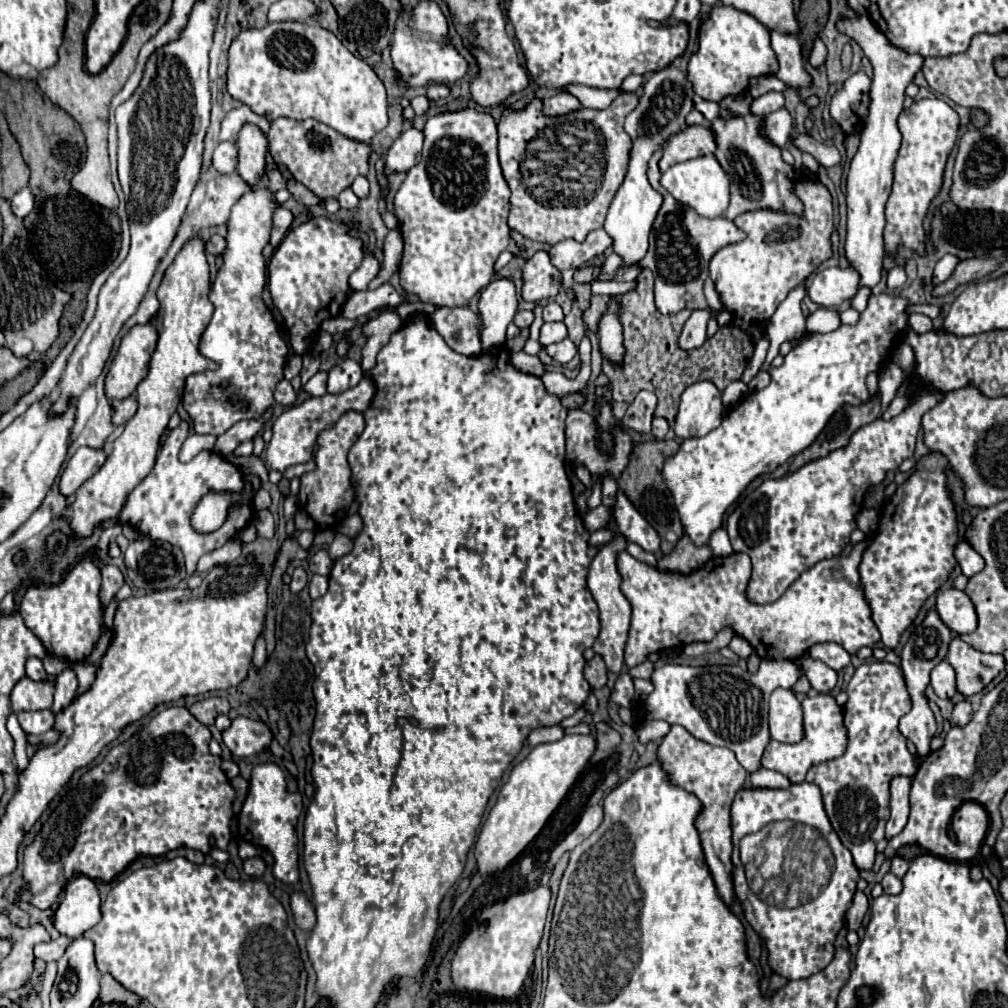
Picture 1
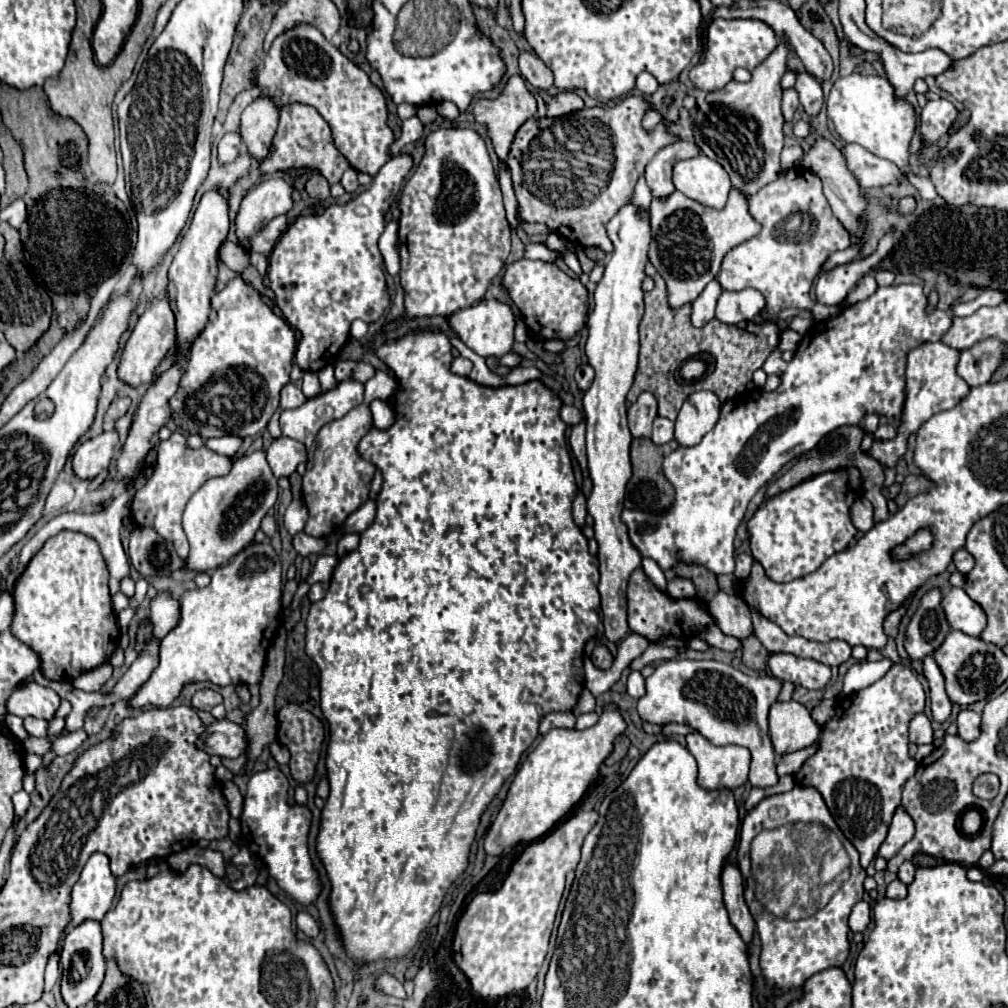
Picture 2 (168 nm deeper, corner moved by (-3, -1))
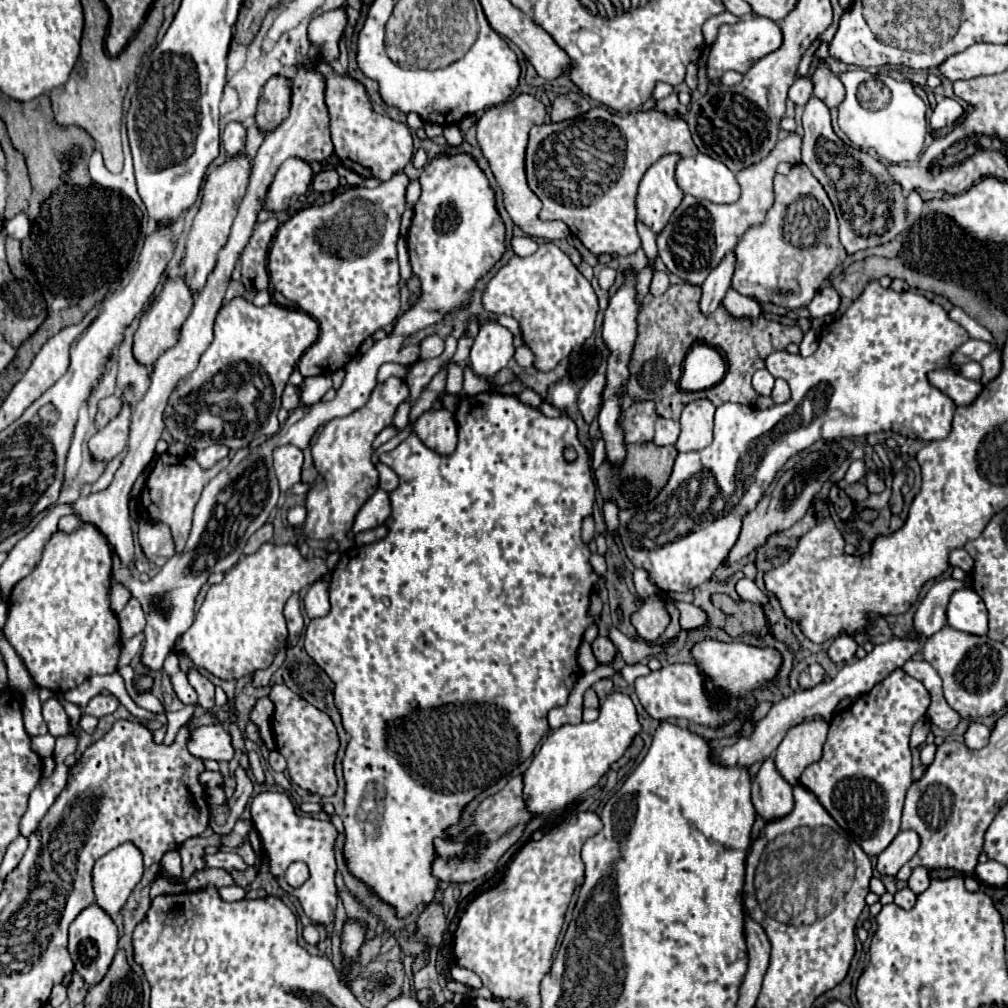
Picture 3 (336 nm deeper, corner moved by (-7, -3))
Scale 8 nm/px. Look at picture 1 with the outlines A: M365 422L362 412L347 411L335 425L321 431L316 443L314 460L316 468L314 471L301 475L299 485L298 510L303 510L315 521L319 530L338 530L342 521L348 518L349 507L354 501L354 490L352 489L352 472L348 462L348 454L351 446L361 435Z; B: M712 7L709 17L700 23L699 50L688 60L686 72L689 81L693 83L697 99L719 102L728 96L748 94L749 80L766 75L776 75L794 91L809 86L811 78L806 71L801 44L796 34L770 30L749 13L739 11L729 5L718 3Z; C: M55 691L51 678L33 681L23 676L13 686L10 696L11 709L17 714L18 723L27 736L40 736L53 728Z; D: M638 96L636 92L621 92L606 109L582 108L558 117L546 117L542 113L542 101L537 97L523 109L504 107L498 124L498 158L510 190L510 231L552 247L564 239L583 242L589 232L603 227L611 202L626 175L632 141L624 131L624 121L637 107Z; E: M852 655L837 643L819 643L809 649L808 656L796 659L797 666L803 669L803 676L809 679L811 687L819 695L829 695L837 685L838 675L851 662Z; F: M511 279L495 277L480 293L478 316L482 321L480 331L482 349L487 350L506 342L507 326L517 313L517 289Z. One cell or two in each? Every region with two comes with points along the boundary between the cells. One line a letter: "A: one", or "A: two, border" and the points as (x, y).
A: one
B: two, border (770, 30), (769, 43), (777, 61), (776, 74)
C: two, border (51, 710), (22, 710), (17, 714)
D: one
E: two, border (808, 656), (824, 662), (840, 673)
F: one

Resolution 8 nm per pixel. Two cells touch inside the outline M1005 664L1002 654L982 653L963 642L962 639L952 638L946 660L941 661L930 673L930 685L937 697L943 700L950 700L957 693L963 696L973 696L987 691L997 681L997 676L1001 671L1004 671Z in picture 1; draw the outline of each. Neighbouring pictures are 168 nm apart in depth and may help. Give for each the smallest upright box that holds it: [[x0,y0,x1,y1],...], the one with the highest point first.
[[946,638,1006,696],[930,660,958,700]]

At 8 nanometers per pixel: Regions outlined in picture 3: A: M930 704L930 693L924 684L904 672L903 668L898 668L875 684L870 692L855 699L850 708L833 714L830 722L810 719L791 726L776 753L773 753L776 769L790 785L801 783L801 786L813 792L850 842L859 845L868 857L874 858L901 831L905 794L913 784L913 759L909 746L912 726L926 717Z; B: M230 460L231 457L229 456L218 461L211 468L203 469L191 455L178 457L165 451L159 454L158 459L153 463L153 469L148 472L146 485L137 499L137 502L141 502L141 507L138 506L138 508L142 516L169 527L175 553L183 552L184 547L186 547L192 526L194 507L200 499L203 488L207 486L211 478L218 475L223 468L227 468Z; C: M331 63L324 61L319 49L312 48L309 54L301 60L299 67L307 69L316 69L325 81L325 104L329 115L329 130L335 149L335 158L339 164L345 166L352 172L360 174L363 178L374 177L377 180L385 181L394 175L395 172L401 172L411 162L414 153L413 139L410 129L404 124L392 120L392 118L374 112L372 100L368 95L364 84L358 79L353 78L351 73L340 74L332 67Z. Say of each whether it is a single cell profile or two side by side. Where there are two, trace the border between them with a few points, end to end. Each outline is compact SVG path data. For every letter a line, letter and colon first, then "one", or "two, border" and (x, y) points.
A: two, border (829, 722), (825, 740), (822, 744), (821, 755), (800, 773), (799, 782)
B: one
C: one

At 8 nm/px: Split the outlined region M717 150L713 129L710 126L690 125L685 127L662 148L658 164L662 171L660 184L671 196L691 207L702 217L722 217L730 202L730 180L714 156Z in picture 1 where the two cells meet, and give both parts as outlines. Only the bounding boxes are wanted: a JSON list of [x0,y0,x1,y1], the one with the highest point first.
[[658,125,717,172],[660,155,730,217]]

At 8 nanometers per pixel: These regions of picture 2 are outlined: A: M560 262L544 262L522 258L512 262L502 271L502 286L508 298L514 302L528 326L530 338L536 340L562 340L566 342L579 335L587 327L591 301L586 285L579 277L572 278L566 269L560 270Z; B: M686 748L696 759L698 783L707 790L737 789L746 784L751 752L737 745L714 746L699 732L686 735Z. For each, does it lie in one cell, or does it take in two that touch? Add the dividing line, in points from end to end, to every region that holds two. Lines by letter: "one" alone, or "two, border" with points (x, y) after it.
A: one
B: one

